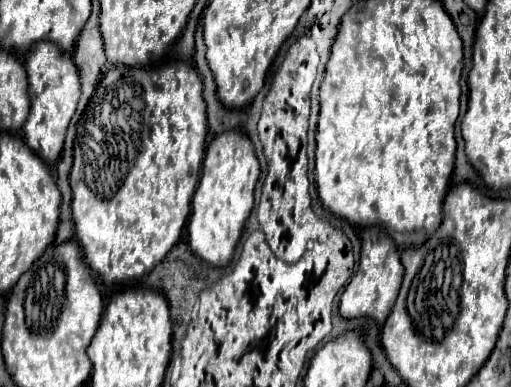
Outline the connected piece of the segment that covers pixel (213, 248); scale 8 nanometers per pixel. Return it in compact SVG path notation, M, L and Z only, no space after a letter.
M242 132L218 134L202 164L200 184L192 198L192 214L188 220L190 250L210 266L226 266L234 256L234 248L242 236L244 224L254 206L254 188L260 176L260 164L250 138Z

